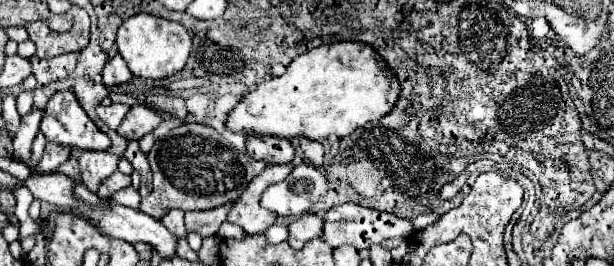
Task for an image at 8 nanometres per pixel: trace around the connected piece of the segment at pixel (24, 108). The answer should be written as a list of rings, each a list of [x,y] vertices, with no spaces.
[[[25,90],[23,94],[19,94],[19,116],[29,114],[33,108],[33,92]]]

